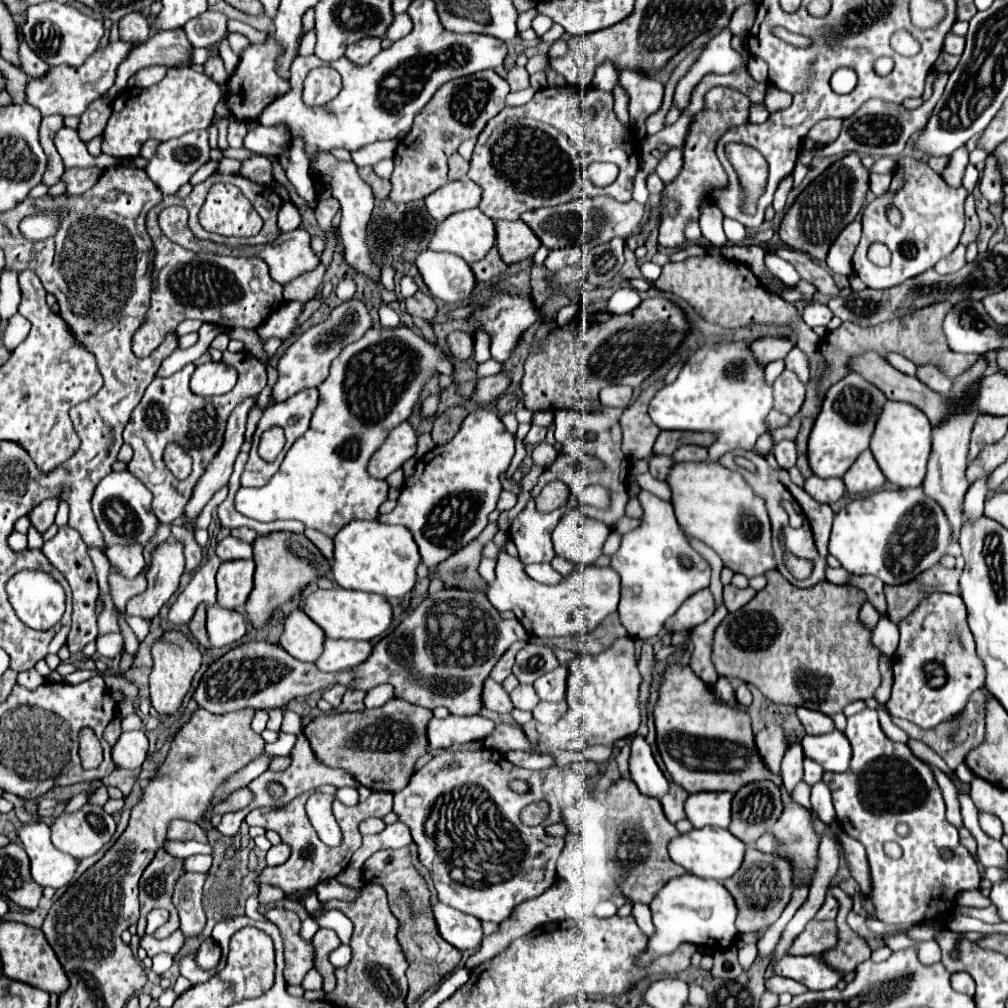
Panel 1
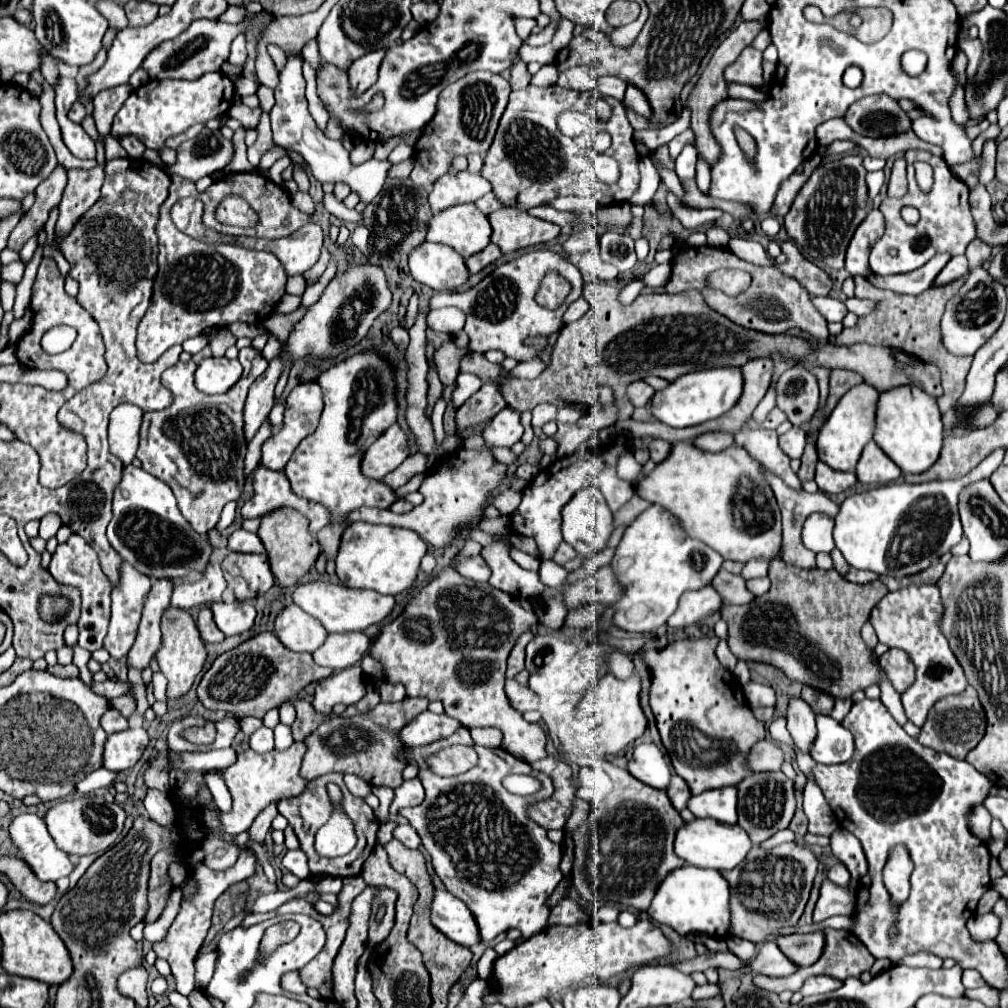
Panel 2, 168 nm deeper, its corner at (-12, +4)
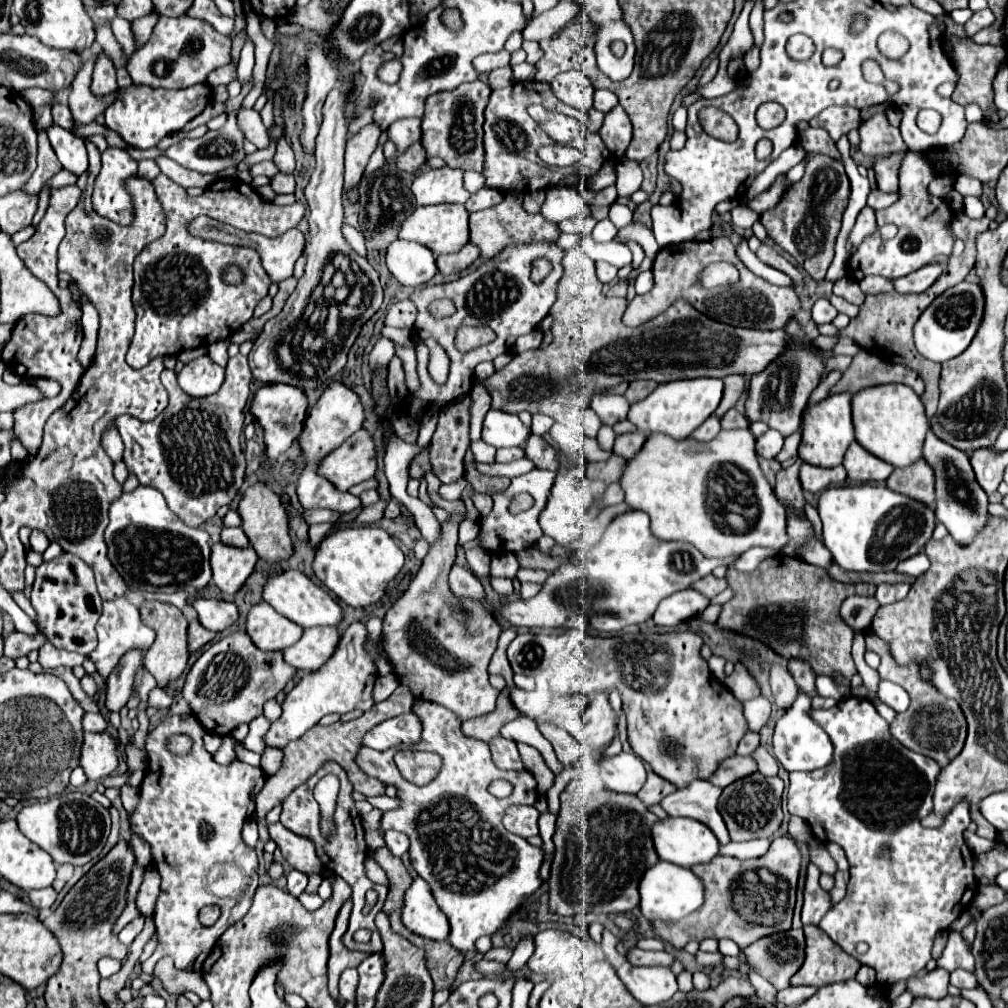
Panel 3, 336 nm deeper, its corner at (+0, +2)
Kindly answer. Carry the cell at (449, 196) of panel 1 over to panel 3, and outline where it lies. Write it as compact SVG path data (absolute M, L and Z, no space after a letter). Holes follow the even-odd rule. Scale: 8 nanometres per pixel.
M428 169L412 183L412 193L418 205L438 203L466 203L470 193L464 189L460 169Z

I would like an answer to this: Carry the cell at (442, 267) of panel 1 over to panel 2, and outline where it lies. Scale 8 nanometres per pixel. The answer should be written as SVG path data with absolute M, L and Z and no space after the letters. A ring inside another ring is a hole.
M420 243L408 255L408 267L414 281L434 289L434 291L454 291L466 279L468 271L464 259L446 245Z

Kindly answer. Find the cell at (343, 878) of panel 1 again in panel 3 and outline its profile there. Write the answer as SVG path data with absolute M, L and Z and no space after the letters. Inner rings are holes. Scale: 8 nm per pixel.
M346 901L338 913L338 921L336 921L336 927L330 935L330 961L328 961L328 989L330 989L330 995L338 1001L340 995L338 995L338 979L340 979L340 973L348 967L356 967L360 965L360 961L366 957L366 953L360 953L360 951L352 951L344 945L342 937L348 929L348 921L350 921L350 913L352 913L352 901Z

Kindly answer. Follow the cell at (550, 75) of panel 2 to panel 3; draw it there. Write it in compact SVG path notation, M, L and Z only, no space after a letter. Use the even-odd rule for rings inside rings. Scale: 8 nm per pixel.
M524 41L524 43L522 43L522 49L528 53L526 63L530 63L530 65L536 65L538 59L542 57L542 49L540 49L540 45L534 43L534 41Z

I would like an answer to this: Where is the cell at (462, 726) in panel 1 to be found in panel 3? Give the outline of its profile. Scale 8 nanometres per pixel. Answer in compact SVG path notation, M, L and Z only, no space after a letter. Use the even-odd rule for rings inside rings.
M416 713L398 715L394 719L376 725L370 733L366 733L362 745L378 751L386 751L396 745L412 745L422 739L422 721Z

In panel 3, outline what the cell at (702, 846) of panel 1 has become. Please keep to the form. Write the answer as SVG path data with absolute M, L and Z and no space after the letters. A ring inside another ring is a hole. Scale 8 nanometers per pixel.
M668 817L654 825L654 847L662 861L682 867L710 863L720 853L716 835L704 823L682 817Z

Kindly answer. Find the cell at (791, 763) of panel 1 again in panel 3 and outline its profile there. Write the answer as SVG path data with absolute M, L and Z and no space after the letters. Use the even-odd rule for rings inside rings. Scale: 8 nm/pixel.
M772 665L770 667L770 687L772 687L774 703L782 711L788 711L792 707L792 703L796 701L798 687L794 685L790 673L782 665Z

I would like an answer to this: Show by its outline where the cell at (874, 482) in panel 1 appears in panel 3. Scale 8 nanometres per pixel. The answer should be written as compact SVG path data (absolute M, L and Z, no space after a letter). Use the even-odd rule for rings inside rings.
M852 443L844 455L844 469L850 481L886 481L894 467L868 453L860 443Z

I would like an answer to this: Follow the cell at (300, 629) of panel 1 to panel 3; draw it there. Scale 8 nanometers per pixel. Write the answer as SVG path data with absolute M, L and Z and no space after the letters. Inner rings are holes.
M264 601L250 609L246 631L252 637L254 645L258 645L262 651L284 651L286 647L294 645L304 633L302 627L278 615L278 611Z

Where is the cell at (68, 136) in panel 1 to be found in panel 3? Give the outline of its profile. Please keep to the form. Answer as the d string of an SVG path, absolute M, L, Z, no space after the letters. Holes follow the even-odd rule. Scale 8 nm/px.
M52 123L46 131L52 143L52 149L56 151L56 157L64 165L64 169L76 175L84 173L88 169L88 155L86 155L84 141L76 137L72 131L66 131L56 123Z

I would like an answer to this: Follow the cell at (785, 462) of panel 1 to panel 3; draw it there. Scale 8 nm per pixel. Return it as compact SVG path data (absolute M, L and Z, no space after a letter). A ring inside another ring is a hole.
M772 429L756 439L756 453L766 459L774 459L782 451L782 447L784 447L784 437Z

